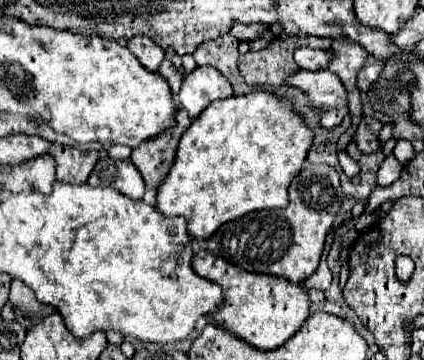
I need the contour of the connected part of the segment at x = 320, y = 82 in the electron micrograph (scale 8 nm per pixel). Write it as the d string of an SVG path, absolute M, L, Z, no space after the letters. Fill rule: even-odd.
M298 70L296 74L288 76L284 84L298 86L310 94L312 102L320 108L324 128L340 124L348 112L348 92L340 82L340 78L330 70L320 70L320 72Z

